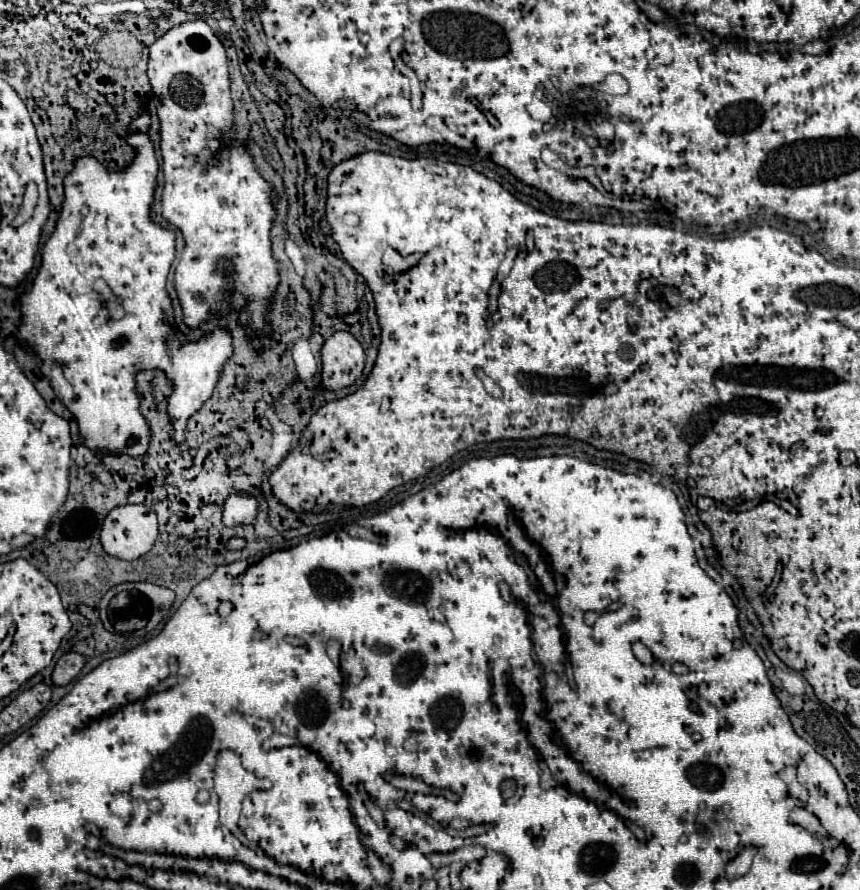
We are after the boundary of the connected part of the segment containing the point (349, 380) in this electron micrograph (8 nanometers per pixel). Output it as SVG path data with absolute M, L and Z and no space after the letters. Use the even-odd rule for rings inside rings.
M335 332L321 350L323 380L321 388L341 390L351 386L365 368L365 350L349 332Z

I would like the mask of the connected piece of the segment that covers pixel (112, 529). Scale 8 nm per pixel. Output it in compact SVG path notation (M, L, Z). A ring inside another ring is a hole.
M141 504L113 508L101 528L103 550L121 560L135 560L147 554L157 540L157 516Z

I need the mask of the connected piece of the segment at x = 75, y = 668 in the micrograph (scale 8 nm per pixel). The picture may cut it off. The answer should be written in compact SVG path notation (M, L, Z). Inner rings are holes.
M67 652L67 654L63 654L63 656L59 658L59 662L55 664L55 668L53 668L53 674L51 674L53 684L57 684L57 686L69 684L69 682L81 672L83 664L85 664L85 660L83 660L81 654L77 654L77 652Z

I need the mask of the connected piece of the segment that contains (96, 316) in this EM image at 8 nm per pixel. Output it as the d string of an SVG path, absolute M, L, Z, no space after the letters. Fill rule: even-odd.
M143 110L129 126L127 142L137 150L133 164L125 170L107 170L95 158L75 160L75 170L65 176L65 202L61 210L61 220L55 232L43 248L43 262L35 276L35 288L25 292L21 300L23 324L19 330L21 340L29 344L43 360L43 374L51 380L59 400L73 412L79 424L79 436L87 448L103 448L103 452L123 452L129 456L143 456L149 448L151 432L145 418L139 412L139 394L135 392L135 374L139 370L163 370L175 384L169 398L169 416L175 428L175 440L181 444L185 440L185 424L203 402L211 396L223 364L233 354L231 336L225 330L215 330L211 336L199 342L181 344L179 332L167 324L171 320L171 300L165 290L165 280L169 266L175 258L175 234L151 222L149 208L153 204L155 178L157 178L157 158L153 144L147 136L149 114ZM103 278L111 290L115 290L115 300L123 308L123 316L111 314L103 304L103 298L93 288L95 282ZM129 438L137 438L135 446L127 446Z

